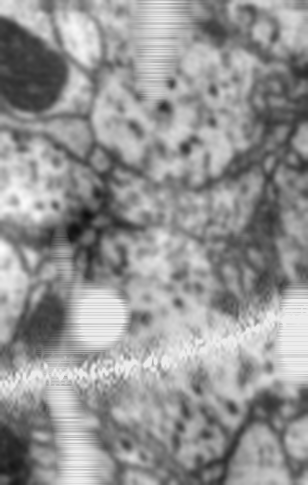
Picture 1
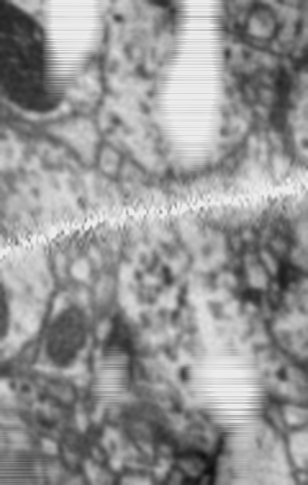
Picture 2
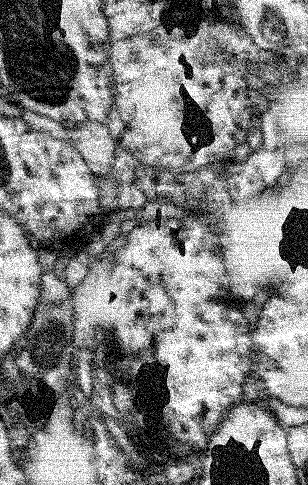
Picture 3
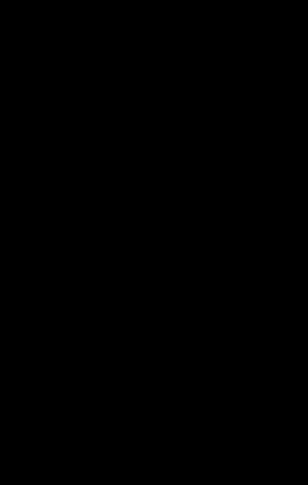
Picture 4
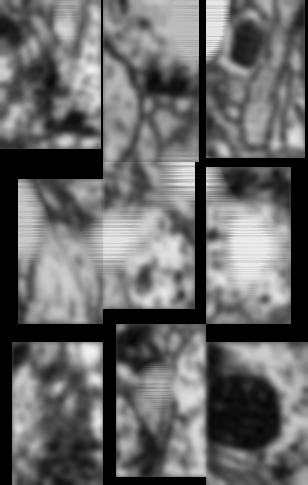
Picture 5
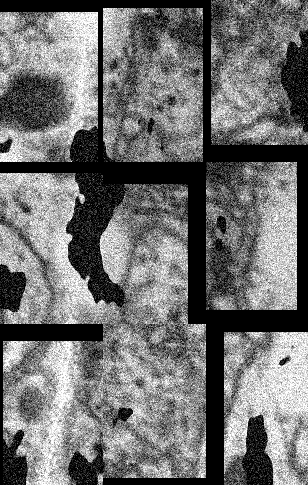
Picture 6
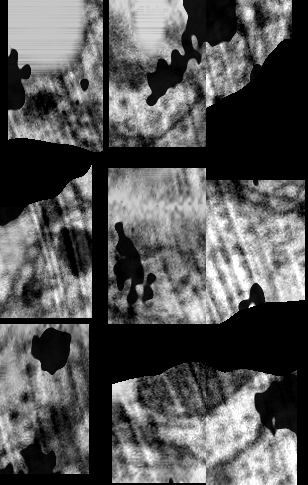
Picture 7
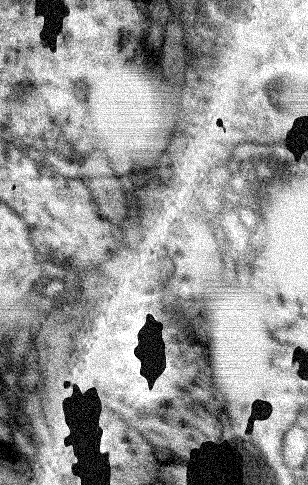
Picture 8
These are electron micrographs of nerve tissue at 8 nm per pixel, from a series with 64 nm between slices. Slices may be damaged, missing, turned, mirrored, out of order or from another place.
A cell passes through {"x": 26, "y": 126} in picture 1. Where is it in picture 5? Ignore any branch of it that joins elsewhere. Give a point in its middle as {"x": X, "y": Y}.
{"x": 307, "y": 482}

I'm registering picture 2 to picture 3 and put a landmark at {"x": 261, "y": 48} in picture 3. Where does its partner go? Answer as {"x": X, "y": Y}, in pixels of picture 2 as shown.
{"x": 249, "y": 46}

